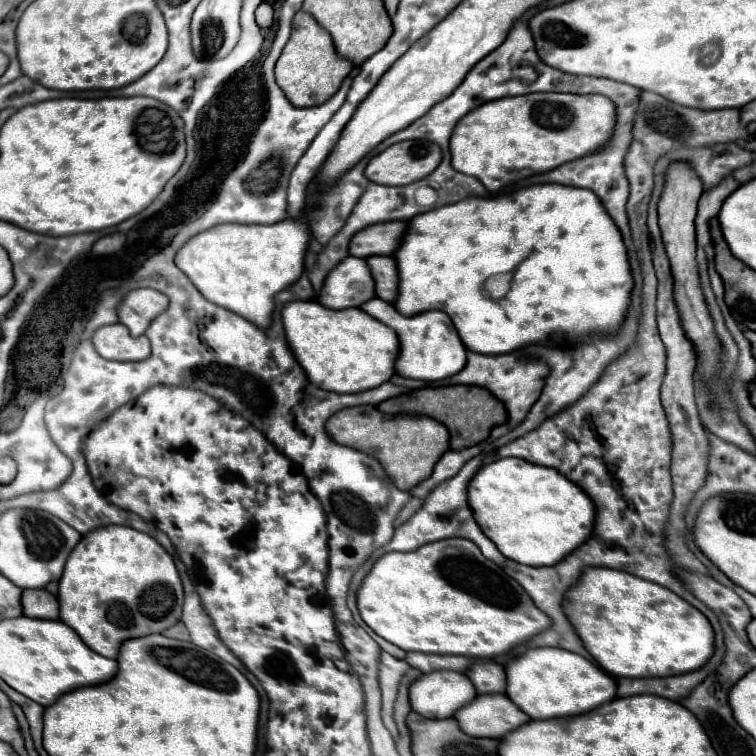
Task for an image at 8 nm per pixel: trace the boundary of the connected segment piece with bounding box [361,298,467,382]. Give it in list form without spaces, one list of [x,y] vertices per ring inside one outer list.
[[[373,298],[367,304],[361,304],[361,310],[395,330],[399,338],[399,356],[395,358],[395,372],[399,376],[435,382],[435,380],[443,380],[447,376],[457,374],[465,366],[467,362],[465,346],[459,334],[455,332],[451,318],[445,312],[427,310],[415,316],[403,316],[395,310],[393,304],[387,304],[385,300],[379,300],[379,298]]]

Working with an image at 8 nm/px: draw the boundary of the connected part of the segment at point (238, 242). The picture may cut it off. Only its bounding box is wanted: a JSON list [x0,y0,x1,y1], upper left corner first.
[175,218,309,328]

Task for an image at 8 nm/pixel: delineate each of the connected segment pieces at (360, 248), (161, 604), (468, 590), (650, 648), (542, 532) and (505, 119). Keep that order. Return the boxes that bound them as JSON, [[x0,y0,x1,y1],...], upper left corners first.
[[349,222,405,258],[59,526,183,658],[357,538,551,660],[563,568,713,678],[467,458,595,566],[451,92,615,194]]

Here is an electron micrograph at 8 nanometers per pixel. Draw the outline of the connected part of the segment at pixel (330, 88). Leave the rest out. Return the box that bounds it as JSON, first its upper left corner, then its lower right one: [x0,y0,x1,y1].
[275,10,353,108]

